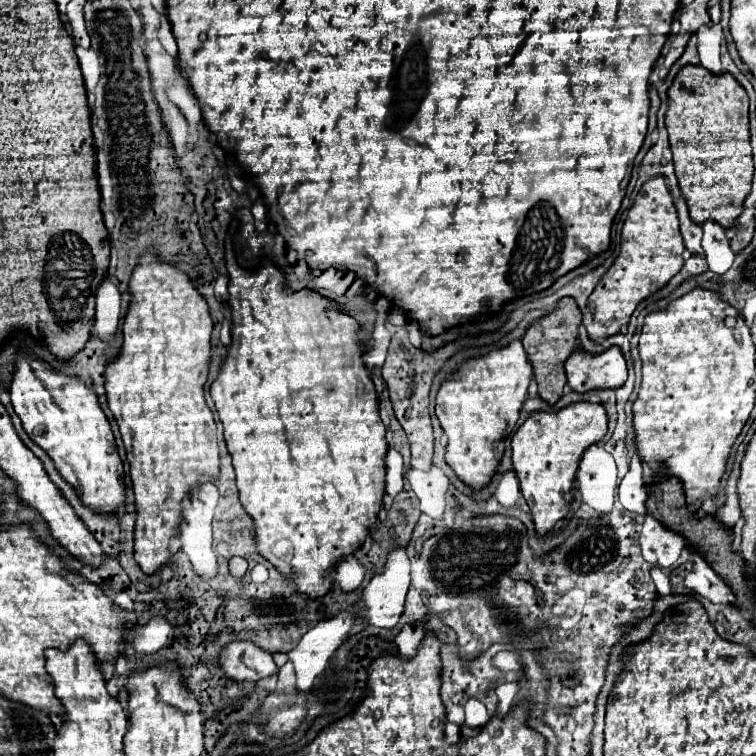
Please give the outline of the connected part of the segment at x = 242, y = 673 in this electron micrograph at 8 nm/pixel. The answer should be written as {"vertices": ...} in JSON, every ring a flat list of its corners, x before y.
{"vertices":[[250,640,228,644,220,656,220,666,232,680,258,682,260,678,278,674,278,666,272,656]]}

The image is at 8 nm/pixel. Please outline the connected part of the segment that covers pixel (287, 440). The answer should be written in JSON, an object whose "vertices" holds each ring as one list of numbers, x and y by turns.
{"vertices":[[234,258,226,260,228,268,228,292,230,300,228,306,232,310,232,344,228,348,228,356,220,368,218,380,212,384,210,394,214,400,214,406,218,410,218,418,224,426,224,440,228,444,228,452,232,456,232,464,236,470,236,482,240,490,240,502,254,520,254,538,256,538,256,550,260,556,264,556,284,578,292,580,296,584,298,594,306,594,308,598,320,598,326,596,332,584,326,584,326,572,336,568,340,560,346,556,354,554,368,534,372,532,372,524,378,518,378,512,384,504,384,480,386,480,386,428,378,416,378,402,376,402,376,392,374,384,368,376,368,370,362,364,362,346,358,344,358,332,360,326,358,322,336,310,336,304,318,296,316,292,302,290,288,294,284,286,284,272,278,270,270,260,262,260,256,270,246,270,242,268]]}

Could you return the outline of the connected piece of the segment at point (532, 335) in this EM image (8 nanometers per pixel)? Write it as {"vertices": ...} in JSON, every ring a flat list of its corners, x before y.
{"vertices":[[562,298,556,312,548,314,540,322,532,324,522,338,524,350,528,354,528,360,534,368,534,378,538,384,538,396,548,402,556,404,562,396,562,390,566,386,566,372,564,372,564,362,570,358,570,354,576,350,576,338,578,338,578,326,582,322,582,312,576,306,572,298]]}

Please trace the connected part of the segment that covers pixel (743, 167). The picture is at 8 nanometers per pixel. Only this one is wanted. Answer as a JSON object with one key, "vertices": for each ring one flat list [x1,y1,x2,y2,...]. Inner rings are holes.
{"vertices":[[684,66,674,78,672,88,668,90,668,110,666,110,666,128,670,134,672,162,678,176,682,196,686,198,690,218,696,224,708,220,720,224,722,228,732,228,736,218,742,214,742,204,752,188,754,164,748,132,748,94,730,74,712,76,698,66]]}

